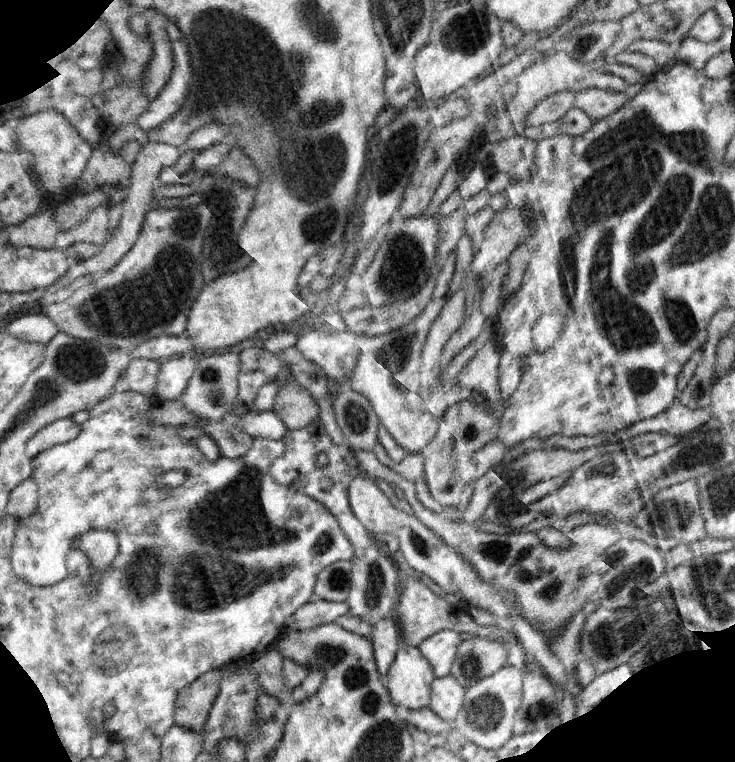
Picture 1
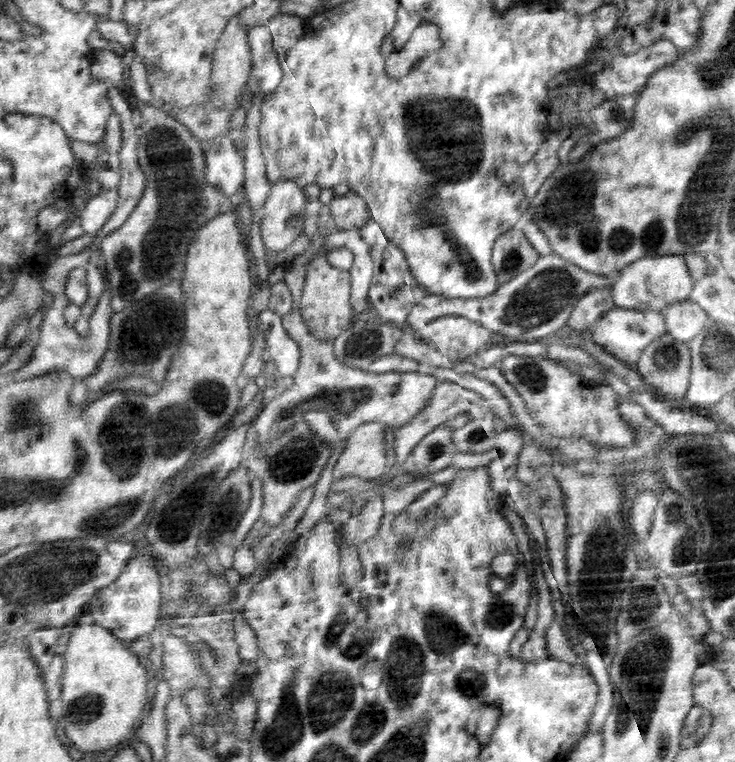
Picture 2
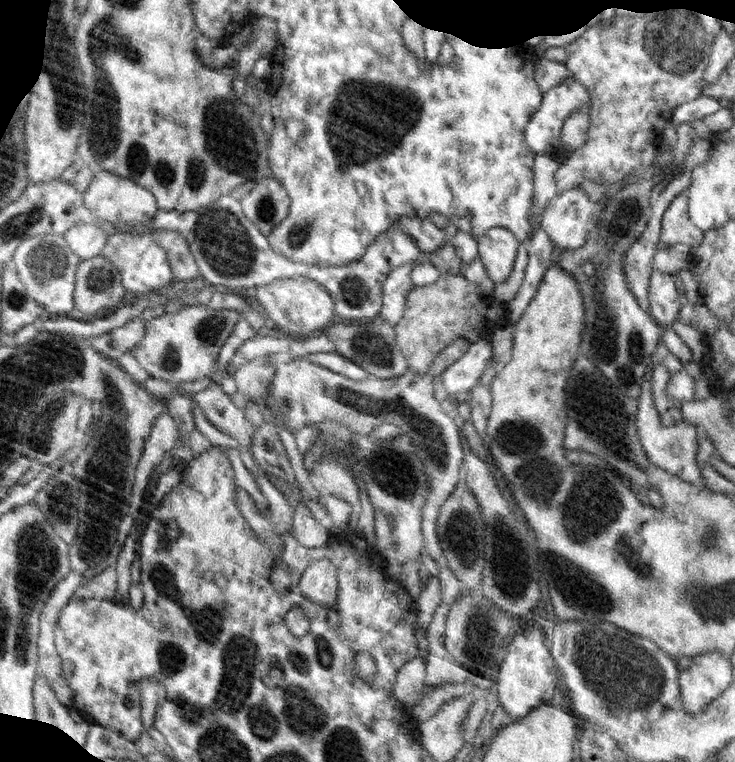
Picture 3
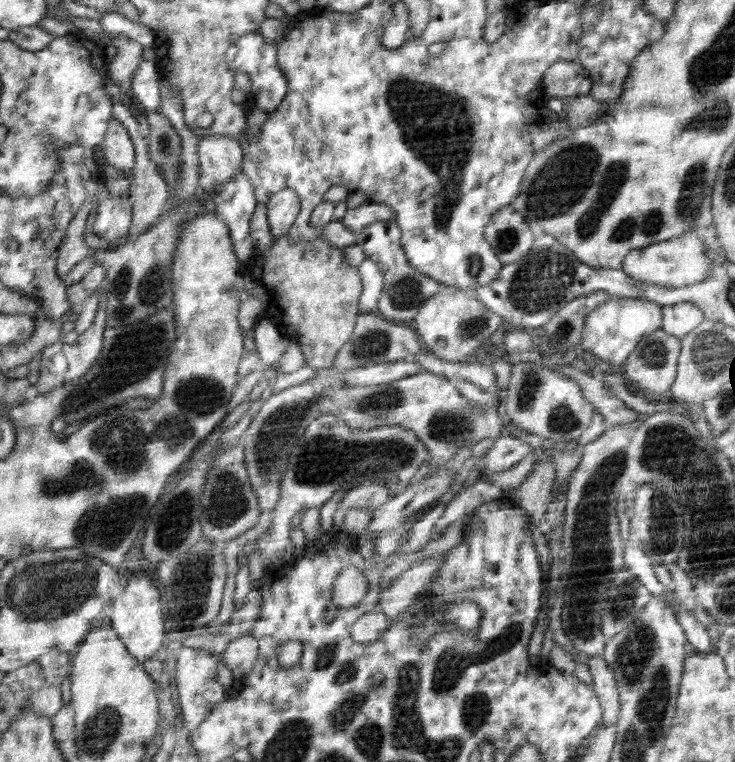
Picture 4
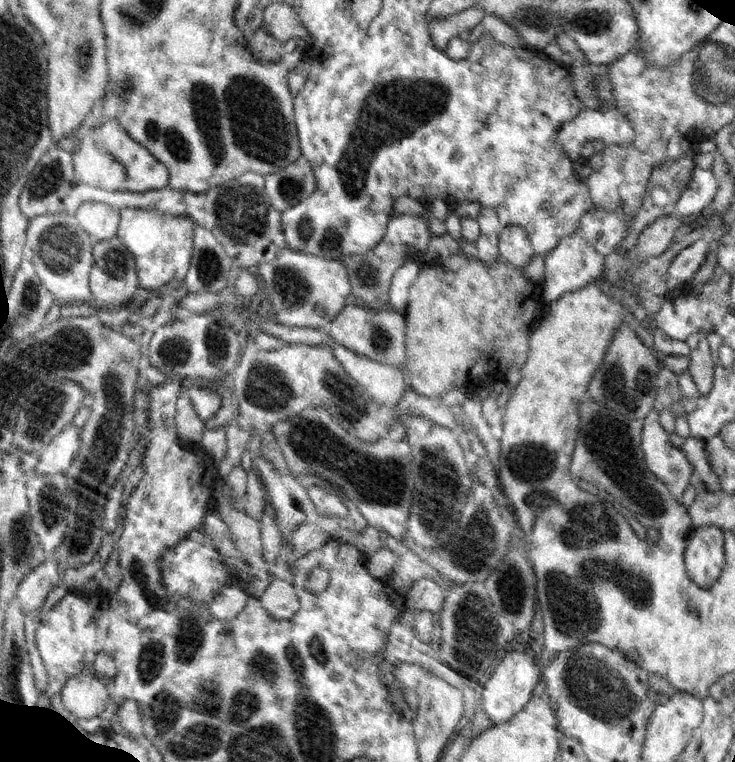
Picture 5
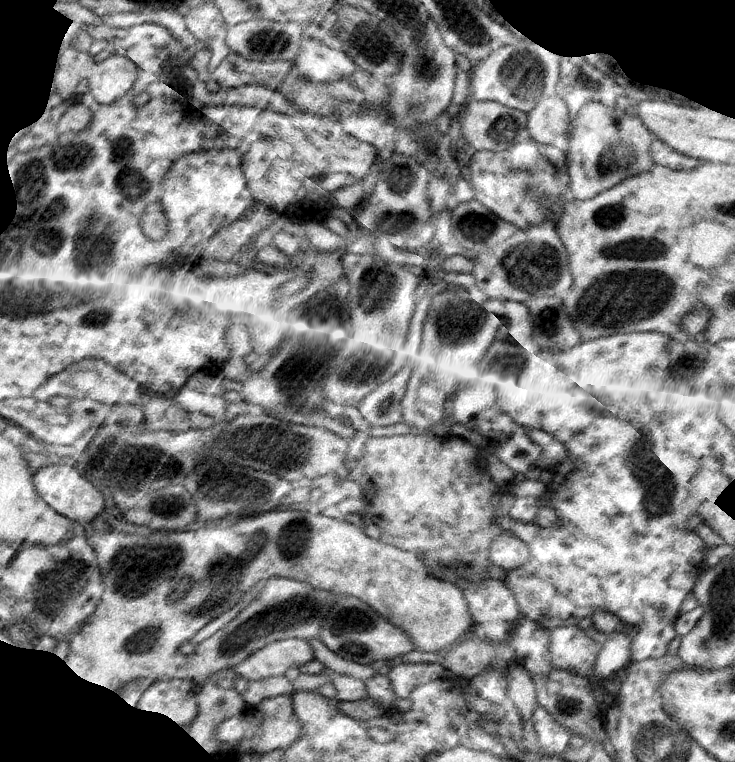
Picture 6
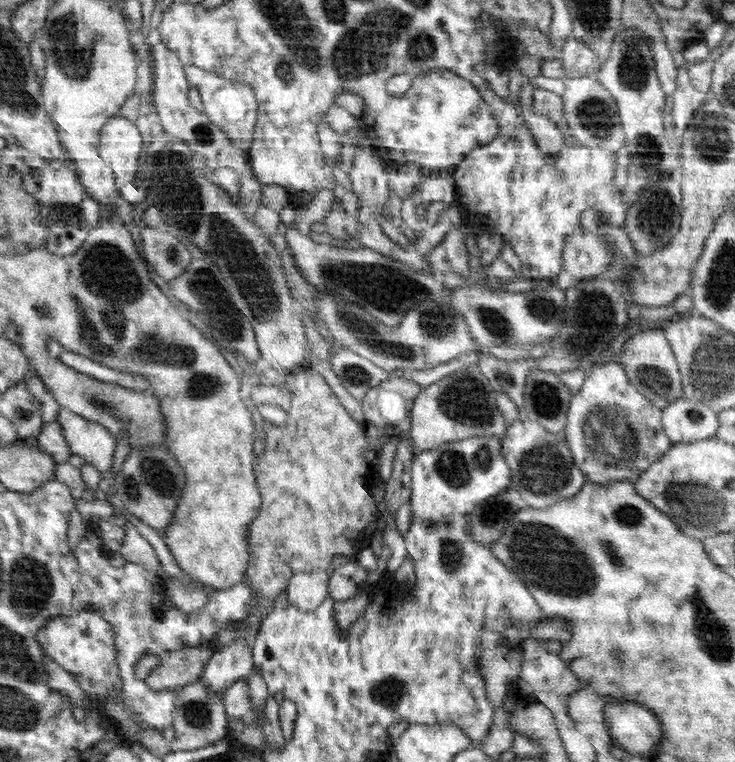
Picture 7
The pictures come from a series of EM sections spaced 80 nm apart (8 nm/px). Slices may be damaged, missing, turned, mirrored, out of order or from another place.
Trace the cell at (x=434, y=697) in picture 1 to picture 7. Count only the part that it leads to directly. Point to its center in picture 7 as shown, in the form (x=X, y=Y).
(x=682, y=420)

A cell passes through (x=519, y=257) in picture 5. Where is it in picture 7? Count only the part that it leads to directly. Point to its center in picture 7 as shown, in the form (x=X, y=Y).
(x=307, y=590)

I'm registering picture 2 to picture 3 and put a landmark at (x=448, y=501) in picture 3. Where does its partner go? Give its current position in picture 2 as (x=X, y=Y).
(x=247, y=476)

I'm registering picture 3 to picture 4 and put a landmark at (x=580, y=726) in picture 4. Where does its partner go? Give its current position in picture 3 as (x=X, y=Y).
(x=69, y=646)

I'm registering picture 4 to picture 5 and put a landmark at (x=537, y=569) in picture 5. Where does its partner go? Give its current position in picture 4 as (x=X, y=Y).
(x=154, y=496)

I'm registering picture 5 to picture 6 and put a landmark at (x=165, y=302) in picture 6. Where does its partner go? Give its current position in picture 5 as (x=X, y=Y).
(x=304, y=602)

